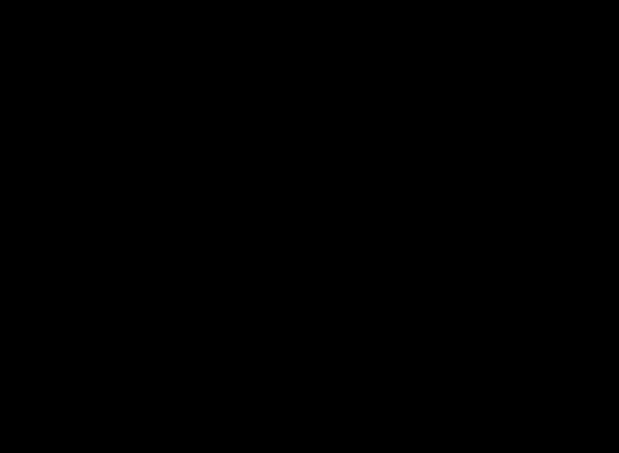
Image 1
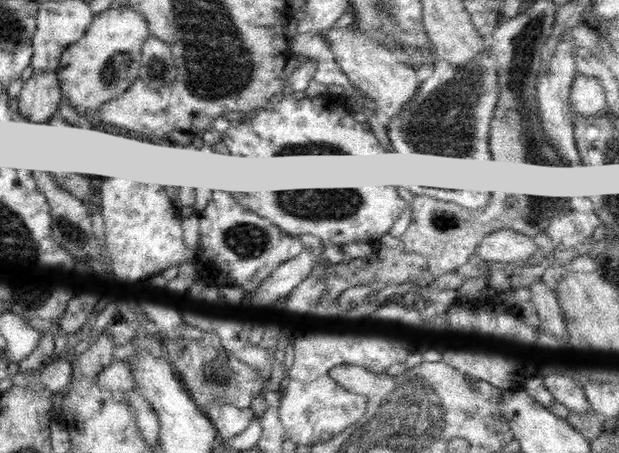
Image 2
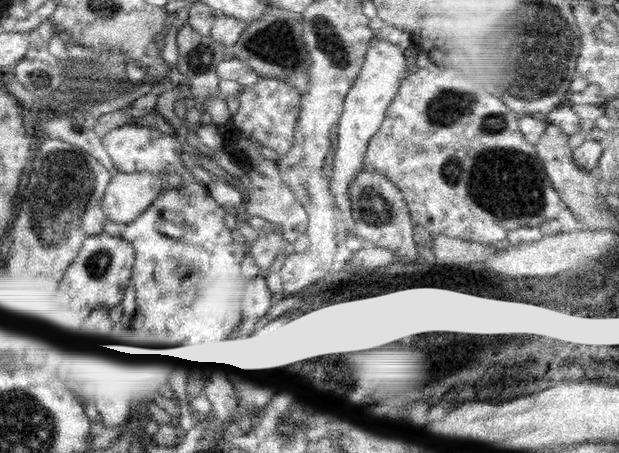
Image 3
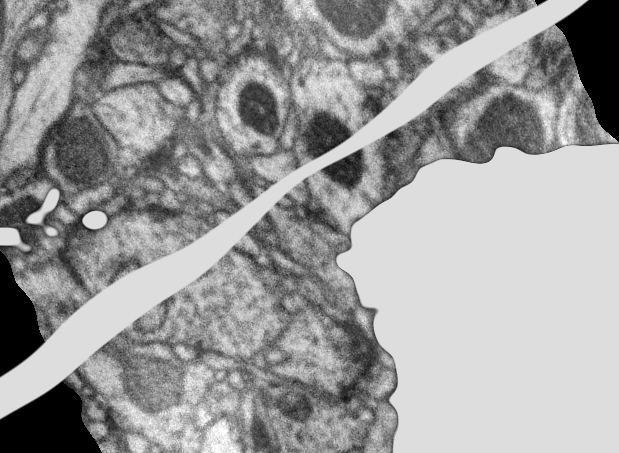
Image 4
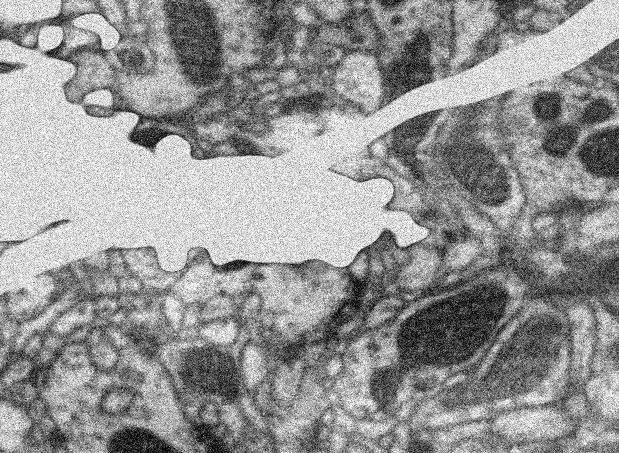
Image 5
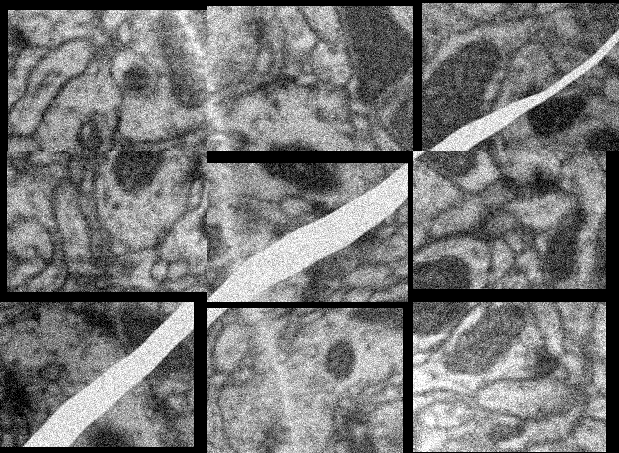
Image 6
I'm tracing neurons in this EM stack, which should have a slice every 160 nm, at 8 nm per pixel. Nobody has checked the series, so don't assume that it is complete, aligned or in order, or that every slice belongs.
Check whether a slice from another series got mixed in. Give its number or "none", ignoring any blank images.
none

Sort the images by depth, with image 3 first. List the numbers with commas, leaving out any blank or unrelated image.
3, 5, 6, 2, 4

